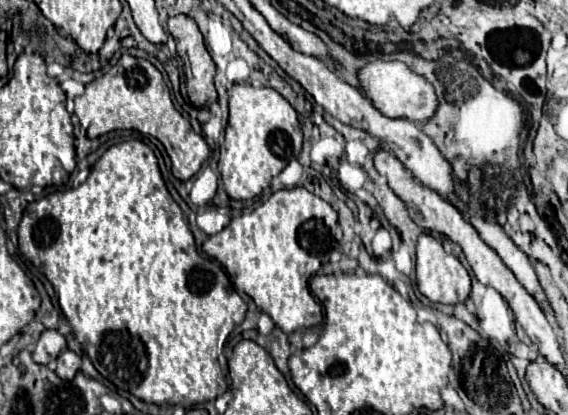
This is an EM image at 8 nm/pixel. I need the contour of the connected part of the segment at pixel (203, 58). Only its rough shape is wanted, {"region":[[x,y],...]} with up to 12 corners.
{"region":[[168,18],[166,30],[190,64],[188,100],[216,102],[216,66],[196,22]]}

